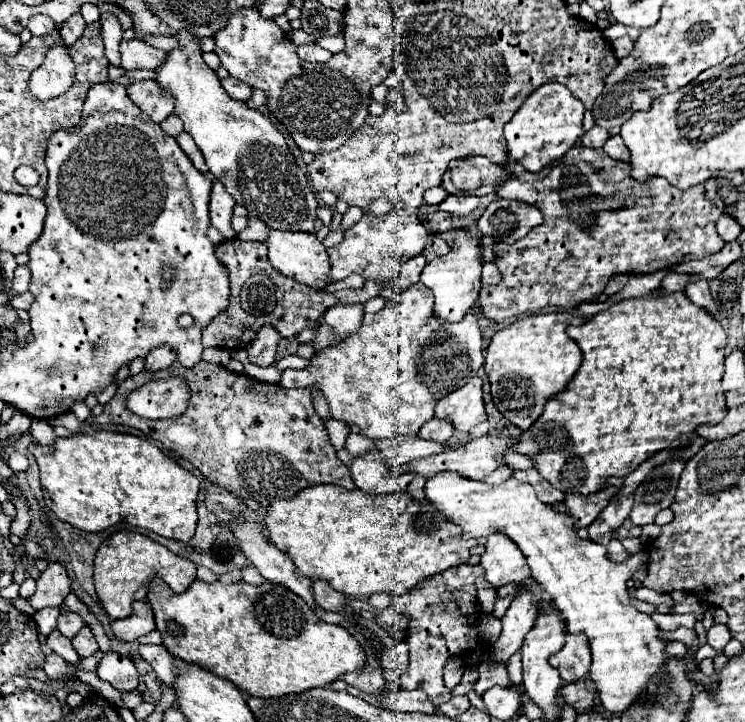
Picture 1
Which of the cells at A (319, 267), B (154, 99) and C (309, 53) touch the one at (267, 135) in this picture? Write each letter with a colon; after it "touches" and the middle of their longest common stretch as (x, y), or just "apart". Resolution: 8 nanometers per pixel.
A: touches (290, 231)
B: touches (169, 92)
C: apart

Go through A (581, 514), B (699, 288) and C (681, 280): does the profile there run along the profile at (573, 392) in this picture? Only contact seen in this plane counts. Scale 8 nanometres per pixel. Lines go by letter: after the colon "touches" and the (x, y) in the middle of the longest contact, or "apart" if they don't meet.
A: touches (585, 493)
B: touches (695, 303)
C: touches (673, 291)

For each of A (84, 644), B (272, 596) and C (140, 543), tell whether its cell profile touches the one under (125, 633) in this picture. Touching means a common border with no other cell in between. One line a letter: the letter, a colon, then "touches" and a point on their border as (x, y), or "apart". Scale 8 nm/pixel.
A: apart
B: touches (152, 612)
C: touches (131, 611)

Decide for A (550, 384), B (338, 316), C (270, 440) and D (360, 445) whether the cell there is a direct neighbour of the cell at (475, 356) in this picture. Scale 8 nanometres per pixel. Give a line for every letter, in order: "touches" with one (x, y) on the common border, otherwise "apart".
A: touches (484, 357)
B: touches (353, 331)
C: touches (291, 387)
D: touches (366, 437)

